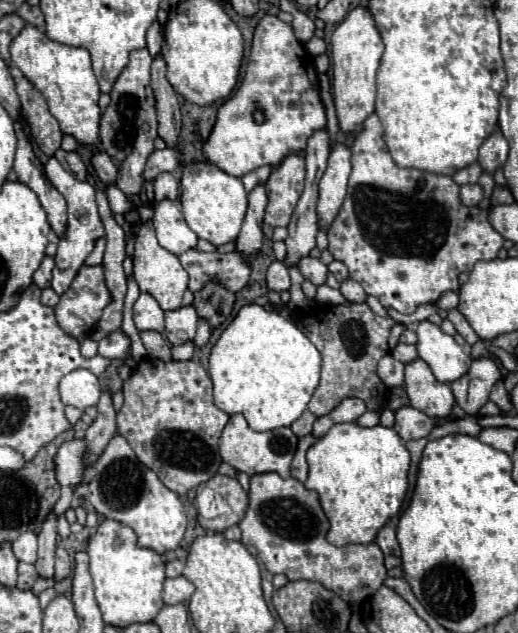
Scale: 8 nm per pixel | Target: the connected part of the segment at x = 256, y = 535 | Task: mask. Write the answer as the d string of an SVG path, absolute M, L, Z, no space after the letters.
M265 472L265 474L253 474L251 476L251 488L249 488L249 506L245 512L245 518L239 522L239 528L243 532L243 544L251 546L259 560L265 564L265 568L271 574L285 574L289 580L311 580L319 582L331 592L337 592L347 604L359 604L365 598L373 596L377 588L387 578L387 570L383 564L383 552L381 548L371 544L347 544L347 546L333 546L327 542L329 532L329 520L319 504L319 496L313 490L307 490L299 480L295 478L281 478L277 472Z

